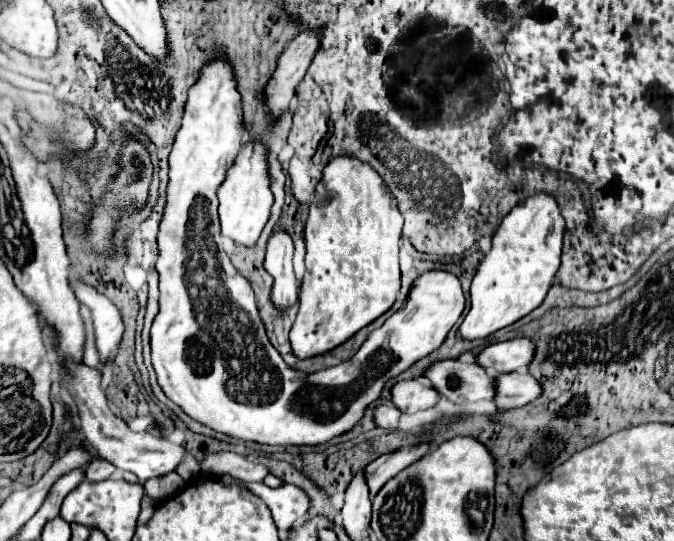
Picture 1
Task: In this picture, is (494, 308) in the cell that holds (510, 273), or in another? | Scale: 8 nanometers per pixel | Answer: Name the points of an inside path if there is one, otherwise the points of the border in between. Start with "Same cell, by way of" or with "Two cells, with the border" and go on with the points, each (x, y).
Same cell, by way of (500, 291)

